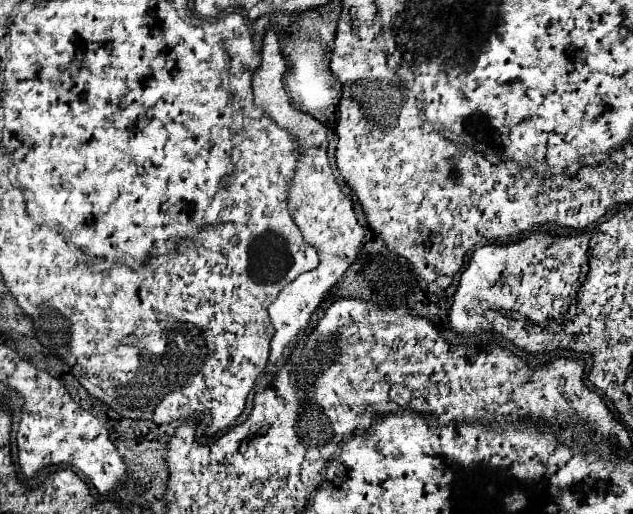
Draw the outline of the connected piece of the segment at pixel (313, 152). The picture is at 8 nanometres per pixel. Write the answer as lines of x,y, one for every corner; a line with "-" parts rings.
268,32
264,38
264,46
262,46
262,62
252,80
254,106
260,108
268,118
272,118
280,128
284,128
292,138
296,138
300,142
296,170
294,170
292,182
288,186
288,208
290,208
292,220
300,228
304,240
316,248
316,252
320,256
320,264
314,270
304,272
294,282
290,282
278,294
278,298
268,306
268,314
276,328
276,334
272,338
270,360
268,360
266,370
270,370
274,366
274,362
282,356
282,350
288,346
288,342
296,340
296,336
308,326
310,314
318,308
326,290
330,290
344,276
344,272
350,268
350,264
356,260
362,238
364,238
364,228
356,220
352,200
342,192
340,184
336,182
336,176
334,176
328,156
326,156
328,130
314,116
292,108
290,98
282,84
284,72
286,72
286,60
280,54
278,36
274,32

